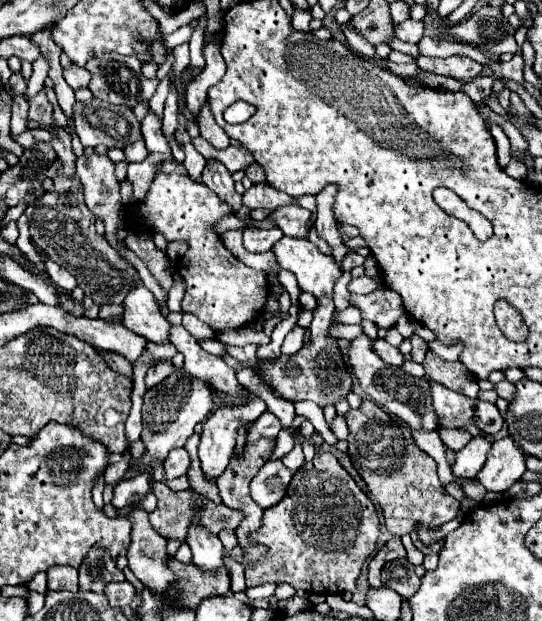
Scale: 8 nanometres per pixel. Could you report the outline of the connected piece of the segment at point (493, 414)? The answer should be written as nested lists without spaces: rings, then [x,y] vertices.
[[[434,381],[430,385],[432,385],[432,405],[434,411],[438,413],[440,427],[476,425],[486,435],[494,435],[496,431],[502,429],[504,419],[494,403],[470,399]]]

